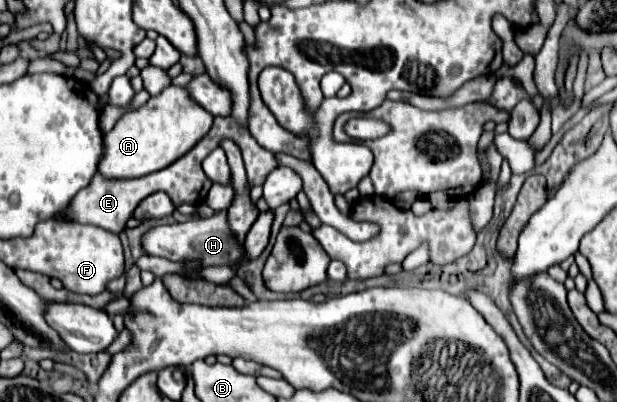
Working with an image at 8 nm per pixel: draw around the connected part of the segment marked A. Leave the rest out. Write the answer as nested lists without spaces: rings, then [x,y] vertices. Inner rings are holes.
[[[170,86],[162,94],[150,98],[138,110],[126,112],[116,126],[104,134],[106,154],[98,170],[106,178],[140,178],[158,172],[192,150],[208,134],[212,120],[214,116],[194,102],[186,88]]]

